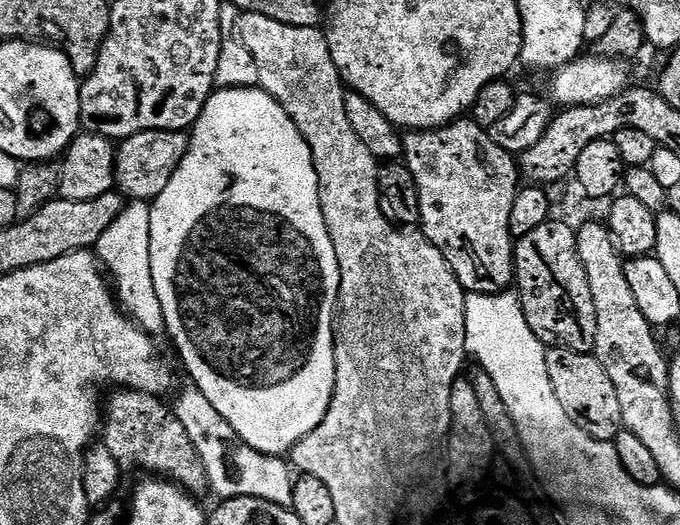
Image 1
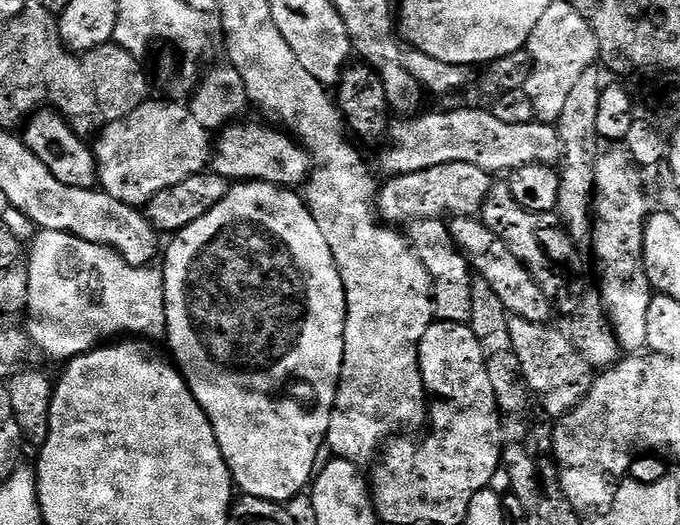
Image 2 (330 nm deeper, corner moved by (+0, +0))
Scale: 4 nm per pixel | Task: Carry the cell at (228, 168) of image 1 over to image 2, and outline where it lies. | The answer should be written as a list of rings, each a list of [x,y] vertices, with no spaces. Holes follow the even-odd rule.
[[[257,180],[233,183],[226,198],[222,198],[222,202],[218,202],[210,214],[198,218],[198,222],[190,222],[190,226],[175,233],[169,240],[172,241],[168,244],[162,271],[168,323],[166,341],[172,347],[171,359],[184,375],[188,389],[202,406],[206,418],[210,418],[224,461],[232,471],[233,485],[245,496],[277,502],[292,500],[309,487],[317,471],[316,459],[320,456],[320,447],[323,449],[328,439],[330,414],[336,401],[336,388],[340,385],[340,371],[344,361],[346,294],[340,271],[334,262],[334,254],[330,254],[330,246],[326,246],[326,238],[322,230],[318,230],[318,222],[314,222],[312,211],[308,209],[305,197],[299,191]]]

